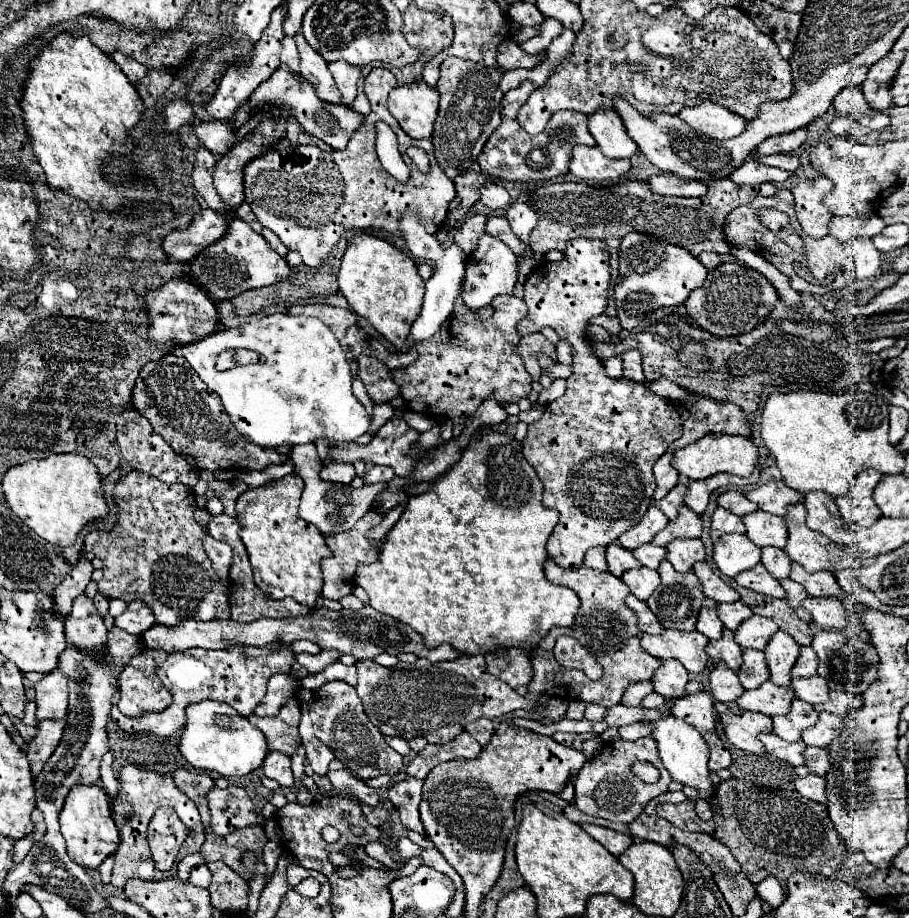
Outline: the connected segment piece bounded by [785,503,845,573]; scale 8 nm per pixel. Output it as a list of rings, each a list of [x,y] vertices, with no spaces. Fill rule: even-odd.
[[[795,503],[789,507],[785,515],[789,527],[789,541],[785,545],[791,561],[797,561],[807,571],[839,571],[845,559],[845,551],[839,549],[829,537],[817,533],[805,523],[805,507],[803,503]]]

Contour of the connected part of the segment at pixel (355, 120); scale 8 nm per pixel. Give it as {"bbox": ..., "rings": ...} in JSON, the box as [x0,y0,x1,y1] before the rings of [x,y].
{"bbox":[249,67,363,149],"rings":[[[287,67],[283,69],[277,69],[267,81],[263,81],[255,93],[251,95],[249,99],[249,109],[255,111],[255,109],[261,109],[261,105],[267,103],[267,105],[273,105],[273,107],[279,107],[279,109],[285,109],[285,113],[295,119],[309,135],[325,141],[327,145],[331,145],[333,149],[345,149],[347,147],[347,141],[351,137],[353,131],[359,129],[359,125],[363,123],[363,115],[351,111],[351,107],[345,107],[345,105],[333,105],[333,103],[323,103],[317,95],[315,95],[315,89],[307,83],[307,81],[299,81],[291,75],[291,71]]]}

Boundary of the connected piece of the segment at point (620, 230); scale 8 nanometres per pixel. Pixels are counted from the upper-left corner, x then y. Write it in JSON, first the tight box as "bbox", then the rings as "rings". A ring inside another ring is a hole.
{"bbox":[529,179,777,329],"rings":[[[717,179],[709,185],[709,193],[697,199],[691,197],[659,197],[651,193],[643,181],[625,181],[611,187],[591,187],[587,183],[545,183],[531,191],[529,205],[537,213],[537,225],[531,231],[531,249],[535,253],[547,253],[549,249],[563,251],[569,239],[585,237],[585,239],[601,239],[609,245],[611,251],[611,287],[609,287],[609,305],[607,309],[591,317],[593,325],[601,325],[605,329],[621,329],[617,313],[615,313],[615,297],[613,285],[617,281],[617,253],[621,239],[631,231],[641,231],[645,235],[655,237],[673,237],[679,241],[679,247],[691,251],[691,255],[699,257],[703,251],[713,251],[719,255],[727,255],[729,245],[723,243],[723,223],[725,217],[739,205],[751,203],[751,199],[759,195],[775,195],[777,187],[773,183],[759,185],[735,185],[729,179]]]}

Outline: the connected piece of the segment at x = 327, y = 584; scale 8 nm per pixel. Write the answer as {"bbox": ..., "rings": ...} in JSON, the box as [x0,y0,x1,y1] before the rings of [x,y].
{"bbox":[321,509,383,599],"rings":[[[369,509],[367,515],[363,515],[351,531],[343,531],[343,533],[335,533],[335,535],[327,535],[327,545],[333,551],[331,559],[323,559],[321,561],[321,571],[323,571],[323,597],[329,599],[341,599],[345,595],[349,595],[353,591],[353,577],[355,577],[355,569],[359,563],[373,563],[375,559],[379,559],[379,545],[369,543],[367,533],[379,525],[383,521],[383,513],[377,509]]]}

